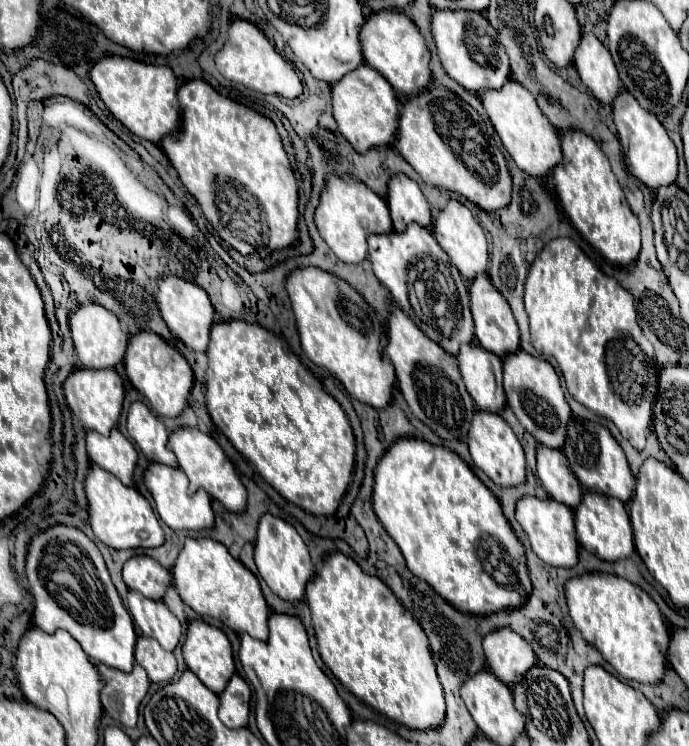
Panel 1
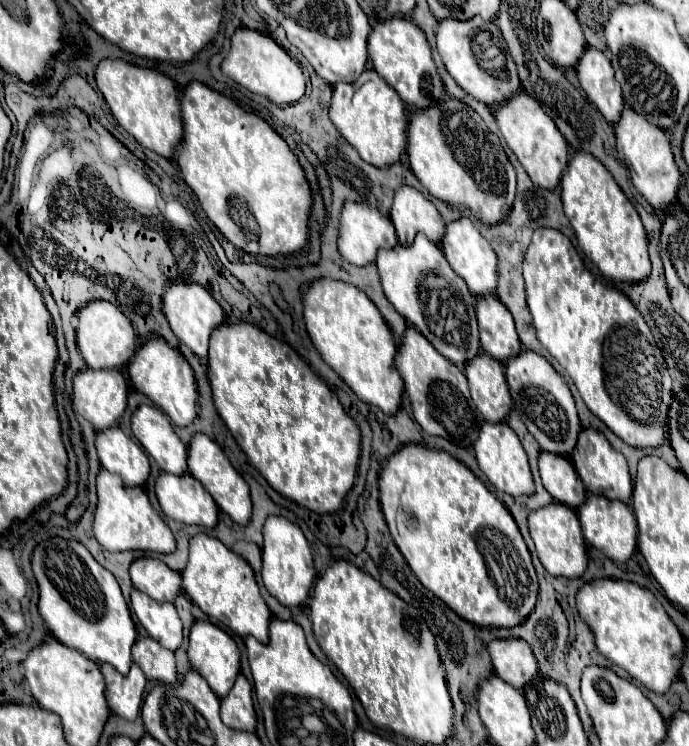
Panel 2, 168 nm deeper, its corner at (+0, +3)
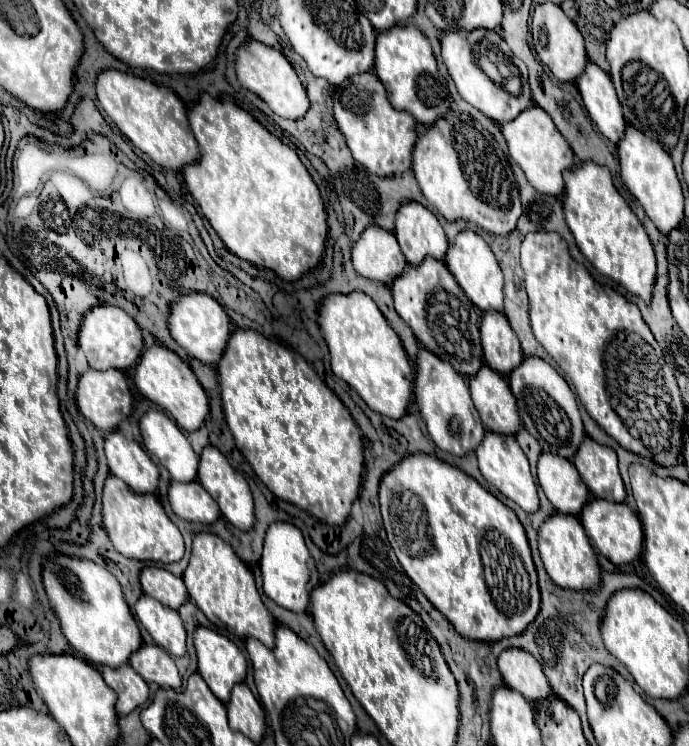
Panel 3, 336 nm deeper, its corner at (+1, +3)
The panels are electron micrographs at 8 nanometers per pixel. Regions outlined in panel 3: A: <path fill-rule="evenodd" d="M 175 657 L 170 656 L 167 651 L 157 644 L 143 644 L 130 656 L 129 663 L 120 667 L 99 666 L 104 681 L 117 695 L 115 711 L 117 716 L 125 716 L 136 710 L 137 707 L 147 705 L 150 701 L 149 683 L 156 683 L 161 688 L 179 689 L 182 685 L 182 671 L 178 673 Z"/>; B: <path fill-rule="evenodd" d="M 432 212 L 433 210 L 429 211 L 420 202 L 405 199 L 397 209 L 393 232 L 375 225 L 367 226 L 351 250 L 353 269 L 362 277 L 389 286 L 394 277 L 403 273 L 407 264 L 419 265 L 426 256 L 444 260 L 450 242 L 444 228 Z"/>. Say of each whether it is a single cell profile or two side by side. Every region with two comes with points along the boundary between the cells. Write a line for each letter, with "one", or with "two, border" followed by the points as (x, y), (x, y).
A: two, border (129, 663), (133, 670), (147, 684)
B: two, border (393, 232), (399, 248), (407, 263)

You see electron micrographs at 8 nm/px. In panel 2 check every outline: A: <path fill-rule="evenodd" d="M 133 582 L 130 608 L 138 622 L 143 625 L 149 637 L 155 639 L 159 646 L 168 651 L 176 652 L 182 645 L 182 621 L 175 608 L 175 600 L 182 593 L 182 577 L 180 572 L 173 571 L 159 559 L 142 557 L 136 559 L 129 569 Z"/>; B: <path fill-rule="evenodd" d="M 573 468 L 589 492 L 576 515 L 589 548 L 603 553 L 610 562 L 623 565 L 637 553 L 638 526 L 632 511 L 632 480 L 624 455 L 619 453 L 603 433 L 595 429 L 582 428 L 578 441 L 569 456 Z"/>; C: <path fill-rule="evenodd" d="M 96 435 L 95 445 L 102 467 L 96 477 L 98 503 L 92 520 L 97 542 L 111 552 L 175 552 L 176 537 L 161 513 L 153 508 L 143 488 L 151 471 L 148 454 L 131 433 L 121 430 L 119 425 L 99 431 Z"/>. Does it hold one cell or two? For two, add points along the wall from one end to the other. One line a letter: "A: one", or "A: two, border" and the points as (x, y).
A: two, border (134, 588), (145, 592), (156, 600), (173, 603)
B: two, border (589, 493), (600, 494), (606, 498), (621, 500), (630, 504)
C: two, border (101, 468), (113, 472), (128, 486), (140, 485), (142, 487)

